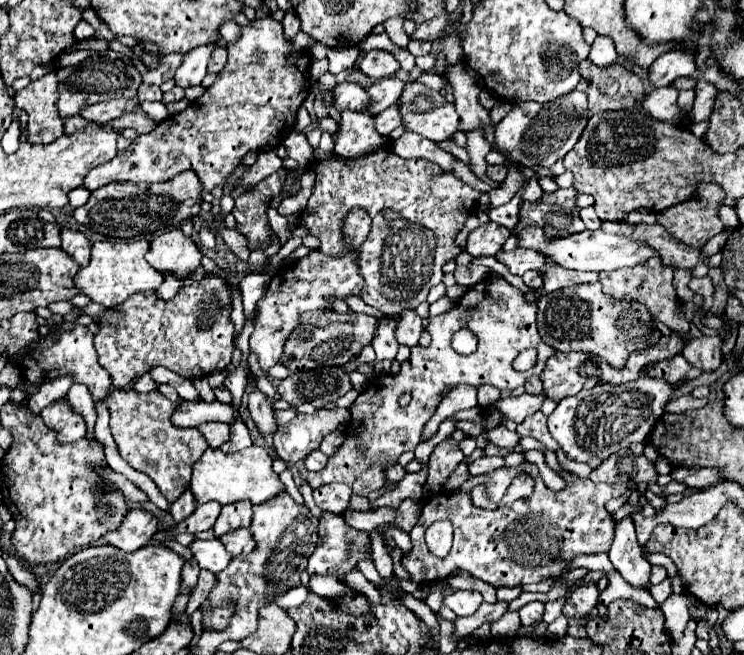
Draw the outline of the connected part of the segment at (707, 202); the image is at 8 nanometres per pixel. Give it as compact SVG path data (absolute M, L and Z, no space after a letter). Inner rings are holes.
M698 183L692 199L676 203L664 211L658 211L656 219L670 235L676 235L676 239L680 239L684 243L692 243L692 247L702 247L710 237L714 237L716 233L720 233L724 229L724 223L718 217L718 211L724 205L724 199L726 199L726 191L720 185Z

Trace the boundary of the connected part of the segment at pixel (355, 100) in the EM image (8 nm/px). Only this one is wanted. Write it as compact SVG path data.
M340 83L336 85L336 109L342 111L342 109L354 109L354 111L360 111L364 107L370 105L370 93L356 85L356 83Z

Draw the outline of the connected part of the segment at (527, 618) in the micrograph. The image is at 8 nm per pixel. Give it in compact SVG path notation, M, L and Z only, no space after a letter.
M532 601L532 603L526 603L524 607L520 607L520 619L522 619L522 625L534 625L542 619L542 613L544 613L544 605L540 601Z

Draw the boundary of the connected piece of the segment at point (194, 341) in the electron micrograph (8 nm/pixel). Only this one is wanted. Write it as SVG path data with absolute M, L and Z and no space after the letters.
M214 273L180 287L170 301L158 299L154 291L136 293L98 319L100 333L94 337L98 363L108 369L116 389L124 389L154 365L162 365L188 379L224 369L232 359L234 327L228 317L230 309L226 279Z

